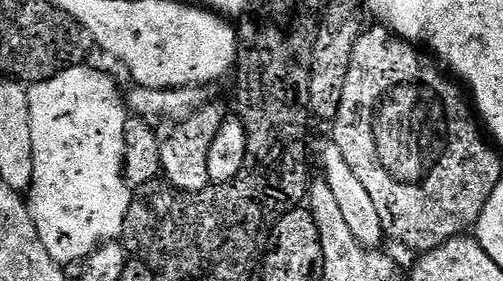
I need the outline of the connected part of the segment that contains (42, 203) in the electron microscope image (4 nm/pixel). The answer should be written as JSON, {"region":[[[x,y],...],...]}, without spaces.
{"region":[[[91,66],[70,67],[51,79],[27,87],[29,129],[33,129],[33,181],[26,196],[27,207],[45,249],[49,249],[60,265],[78,264],[101,244],[118,240],[133,194],[123,171],[129,111],[124,96],[119,96],[118,85],[105,72]]]}

